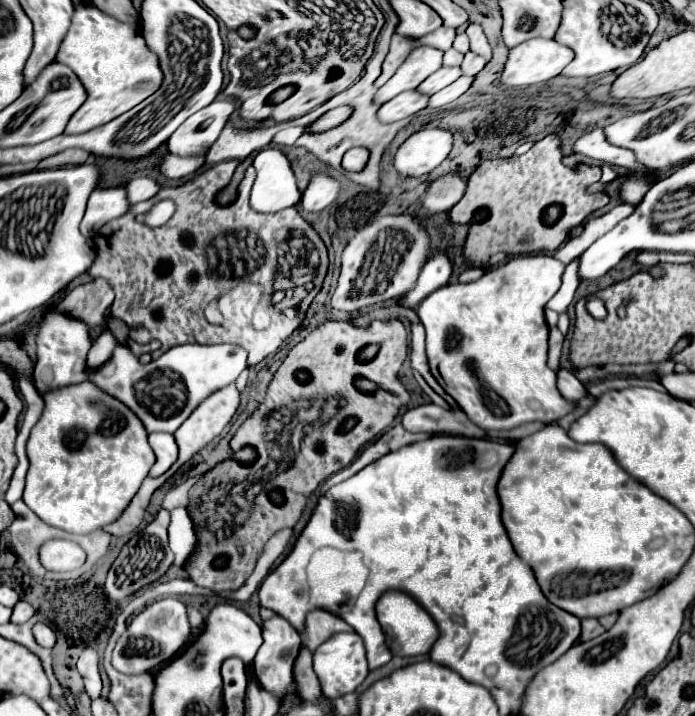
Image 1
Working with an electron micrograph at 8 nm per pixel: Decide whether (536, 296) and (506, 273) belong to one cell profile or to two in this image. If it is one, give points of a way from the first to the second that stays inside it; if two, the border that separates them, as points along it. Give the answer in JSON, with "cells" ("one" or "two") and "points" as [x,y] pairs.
{"cells":"one","points":[[524,286]]}

